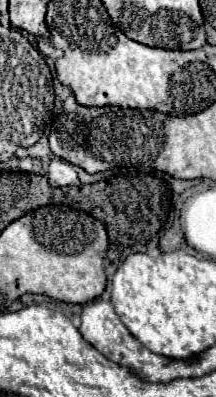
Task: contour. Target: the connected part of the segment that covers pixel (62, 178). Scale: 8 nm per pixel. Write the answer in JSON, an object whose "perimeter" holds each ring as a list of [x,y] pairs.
{"perimeter":[[[53,157],[49,165],[49,185],[51,187],[73,187],[79,185],[79,177],[73,169],[73,165],[65,159]]]}

